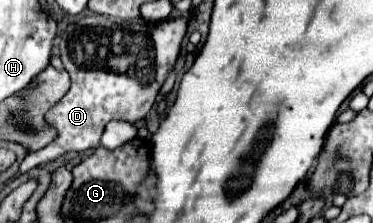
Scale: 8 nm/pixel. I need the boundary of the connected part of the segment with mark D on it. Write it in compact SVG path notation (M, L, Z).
M85 16L83 20L69 24L65 28L65 32L61 34L59 56L63 60L65 70L71 76L71 88L45 114L45 122L47 122L47 126L57 130L57 138L51 144L47 144L45 148L27 156L21 162L19 172L25 174L35 166L43 166L43 164L63 156L65 152L73 152L73 150L83 152L83 150L97 148L99 138L103 134L103 128L111 120L123 120L129 124L137 124L139 120L143 120L149 114L161 84L165 82L167 74L173 70L173 66L177 62L179 48L181 48L181 42L185 38L185 30L187 30L185 18L171 18L171 20L163 20L159 24L145 24L141 20L115 24L115 22L111 22L111 18L105 18L105 16Z

